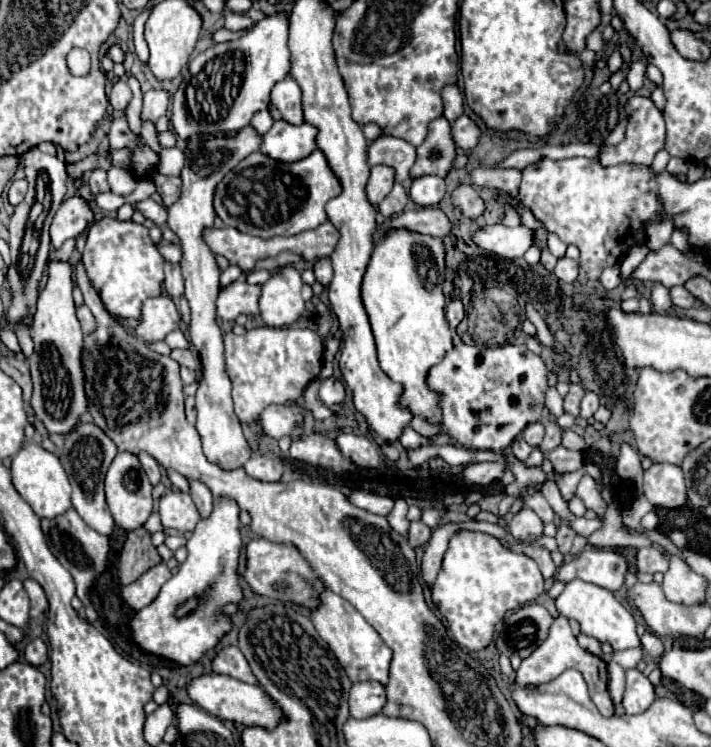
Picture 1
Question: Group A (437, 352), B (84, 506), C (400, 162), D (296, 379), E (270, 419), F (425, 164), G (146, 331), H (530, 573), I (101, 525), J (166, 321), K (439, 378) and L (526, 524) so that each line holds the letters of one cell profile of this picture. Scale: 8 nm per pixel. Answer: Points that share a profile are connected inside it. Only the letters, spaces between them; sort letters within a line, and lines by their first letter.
A
B I
C
D
E
F
G J
H
K
L

